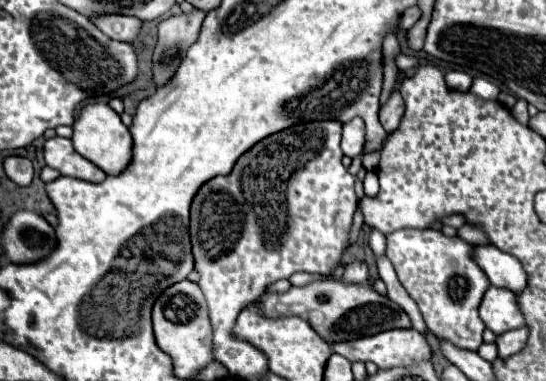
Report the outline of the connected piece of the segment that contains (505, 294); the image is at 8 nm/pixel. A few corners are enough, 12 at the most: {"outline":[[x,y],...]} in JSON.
{"outline":[[489,287],[479,307],[495,333],[525,325],[509,289]]}

